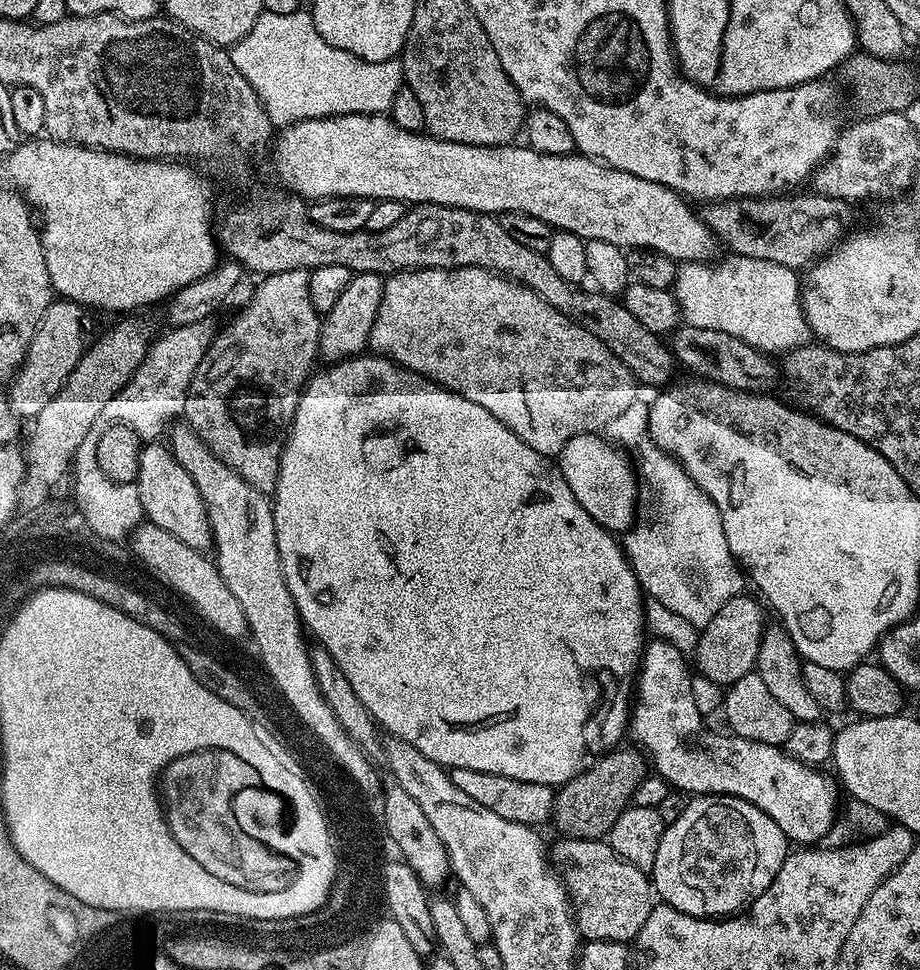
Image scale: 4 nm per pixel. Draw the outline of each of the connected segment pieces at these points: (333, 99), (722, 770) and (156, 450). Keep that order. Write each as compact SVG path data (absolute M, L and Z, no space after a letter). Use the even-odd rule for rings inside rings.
M308 10L294 14L261 12L252 29L231 45L230 55L277 129L310 118L388 114L395 92L404 84L399 59L366 62L346 50L330 46L326 38L318 34Z
M657 638L649 639L642 649L642 663L634 685L635 700L630 708L630 736L636 739L635 747L646 754L651 767L656 767L655 775L668 781L673 789L693 797L742 798L774 818L782 834L789 841L797 840L797 845L812 846L823 841L838 819L838 784L831 775L823 776L819 767L795 760L783 747L741 736L700 736L684 744L685 690L691 689L693 678L684 656L681 649ZM652 692L664 692L664 696L656 700Z
M160 442L147 443L140 454L139 472L136 481L144 516L149 523L173 534L191 548L206 550L212 544L212 532L205 505L201 500L190 474L178 463L167 445Z

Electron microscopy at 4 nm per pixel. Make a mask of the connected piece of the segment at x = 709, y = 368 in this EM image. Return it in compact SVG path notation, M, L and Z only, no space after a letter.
M684 324L671 333L670 347L673 357L692 371L689 373L728 388L737 388L740 392L768 394L782 380L781 365L777 361L775 364L769 353L742 342L742 338L734 338L734 334L722 334L722 330L702 330L692 324Z

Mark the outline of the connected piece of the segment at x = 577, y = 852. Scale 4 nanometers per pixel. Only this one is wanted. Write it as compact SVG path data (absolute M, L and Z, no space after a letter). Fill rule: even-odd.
M560 838L557 841L556 845L551 845L550 856L555 867L562 873L564 889L568 891L568 899L576 918L576 929L581 937L585 941L609 940L619 944L635 941L642 926L646 926L646 918L650 918L650 910L654 903L654 889L649 873L638 870L638 866L630 866L630 862L614 854L614 850L604 840Z

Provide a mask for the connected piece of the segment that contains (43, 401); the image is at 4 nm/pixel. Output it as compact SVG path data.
M60 298L52 301L28 347L26 358L9 383L8 401L20 418L33 418L56 396L86 351L84 342L85 309L72 301Z

